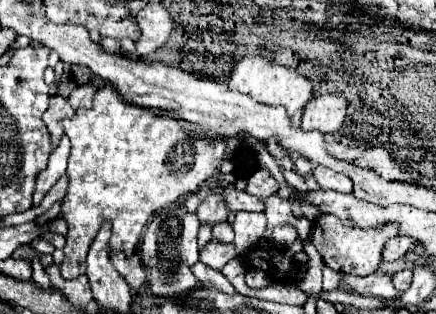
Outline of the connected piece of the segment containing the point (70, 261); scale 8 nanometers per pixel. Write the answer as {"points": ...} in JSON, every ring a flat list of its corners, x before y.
{"points":[[106,85,96,91,92,109,78,109,72,119,66,119,64,131,72,141,70,161,68,161,68,193,62,199,62,217,68,223,66,235,66,257,60,265,62,277,74,279,86,271,86,253,102,225,102,221,112,223,112,251,124,251,132,255,142,237,144,225,158,213,158,209,170,207,176,199,182,199,188,193,194,193,204,181,208,181,218,163,224,159,224,139,198,139,190,137,190,127,178,123,172,115,158,115,152,109,142,109,138,105,126,103,120,93]]}

